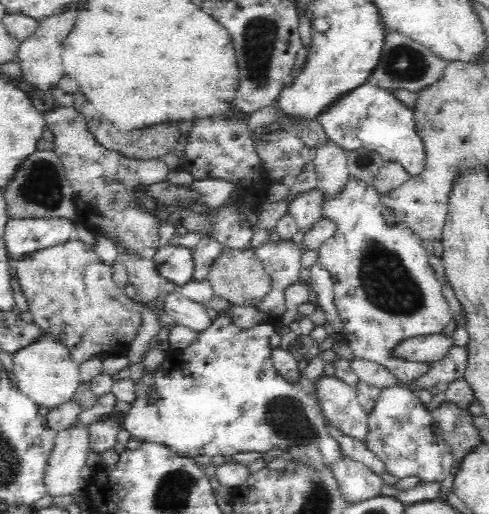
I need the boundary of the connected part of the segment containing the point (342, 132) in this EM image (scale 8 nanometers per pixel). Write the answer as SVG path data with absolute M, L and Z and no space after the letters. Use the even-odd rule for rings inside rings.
M372 76L369 81L329 108L319 121L330 141L346 152L359 148L378 151L385 162L400 163L411 176L421 173L425 165L426 151L423 138L416 130L414 108L409 108L389 89L381 87Z

